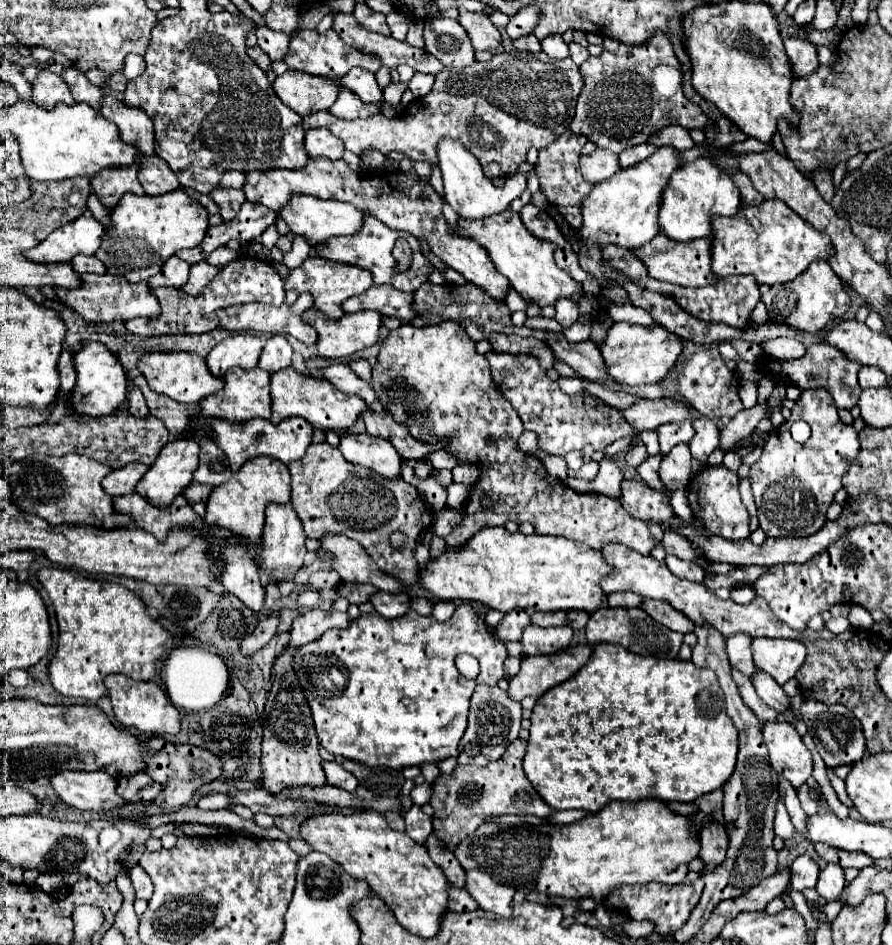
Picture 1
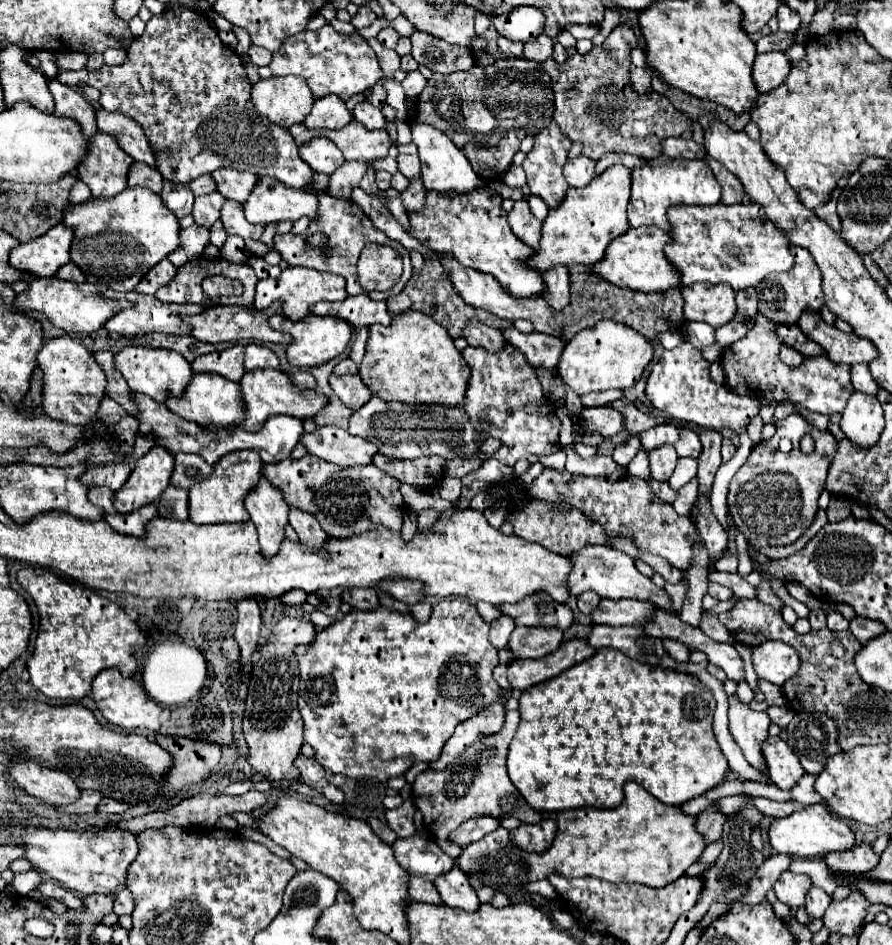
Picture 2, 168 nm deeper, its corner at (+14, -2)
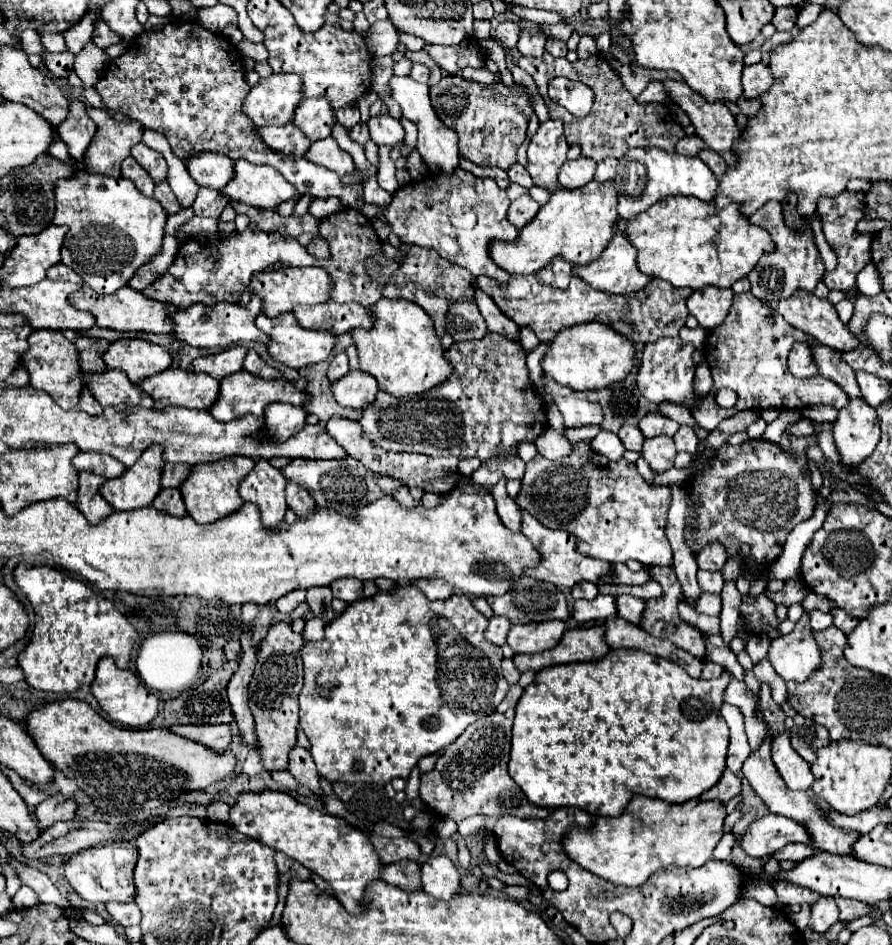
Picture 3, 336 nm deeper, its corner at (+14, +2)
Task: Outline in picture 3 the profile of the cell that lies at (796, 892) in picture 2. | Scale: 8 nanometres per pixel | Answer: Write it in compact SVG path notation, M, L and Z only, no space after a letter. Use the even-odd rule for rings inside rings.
M777 881L775 885L775 891L777 891L777 897L783 905L803 905L803 903L815 903L819 899L819 893L811 891L811 889L805 889L805 887L799 887L791 881Z

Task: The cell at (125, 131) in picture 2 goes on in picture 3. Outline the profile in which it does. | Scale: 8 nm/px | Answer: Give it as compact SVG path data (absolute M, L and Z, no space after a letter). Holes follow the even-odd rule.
M137 143L133 149L131 149L131 155L139 161L139 165L143 169L147 169L147 173L151 175L151 179L155 183L163 181L167 177L167 163L165 159L161 157L161 153L157 153L155 149L149 149L147 145L143 143Z

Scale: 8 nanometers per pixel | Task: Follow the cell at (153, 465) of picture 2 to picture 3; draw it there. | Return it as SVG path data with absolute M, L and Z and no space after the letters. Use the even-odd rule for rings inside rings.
M151 445L143 451L133 467L129 467L121 477L109 479L101 487L101 495L117 511L131 511L139 507L149 507L157 493L161 491L163 473L163 451L161 445Z

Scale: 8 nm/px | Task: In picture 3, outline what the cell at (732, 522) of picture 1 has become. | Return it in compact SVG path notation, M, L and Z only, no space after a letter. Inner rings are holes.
M711 541L697 553L697 565L703 571L721 571L725 561L727 561L727 549L721 541Z

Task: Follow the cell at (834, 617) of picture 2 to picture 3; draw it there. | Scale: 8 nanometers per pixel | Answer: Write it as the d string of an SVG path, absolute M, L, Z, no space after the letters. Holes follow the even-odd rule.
M811 611L811 629L813 631L823 631L833 625L833 615L831 613L821 613L821 611Z

